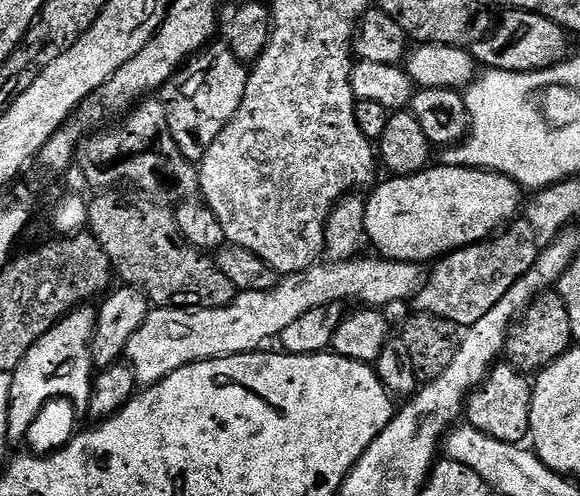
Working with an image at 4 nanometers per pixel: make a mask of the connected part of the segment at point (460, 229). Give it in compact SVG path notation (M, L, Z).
M445 164L431 165L429 168L420 171L418 174L413 174L407 178L397 176L387 177L387 182L379 181L373 187L372 193L369 195L366 204L366 237L371 247L375 246L377 253L381 257L392 262L412 262L415 264L433 263L435 260L441 259L447 254L453 254L455 250L463 250L465 246L475 246L478 242L487 241L499 233L503 228L509 227L510 223L518 217L523 205L524 195L523 187L517 182L511 180L508 176L497 174L491 170L474 170L471 166L447 166Z

